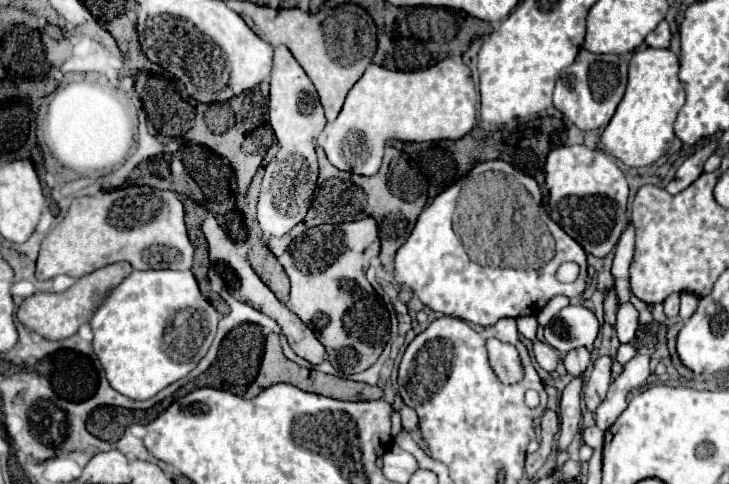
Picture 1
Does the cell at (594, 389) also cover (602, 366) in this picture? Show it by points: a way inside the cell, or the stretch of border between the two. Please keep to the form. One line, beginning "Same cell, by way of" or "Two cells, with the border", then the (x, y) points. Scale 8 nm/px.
Same cell, by way of (592, 388)

